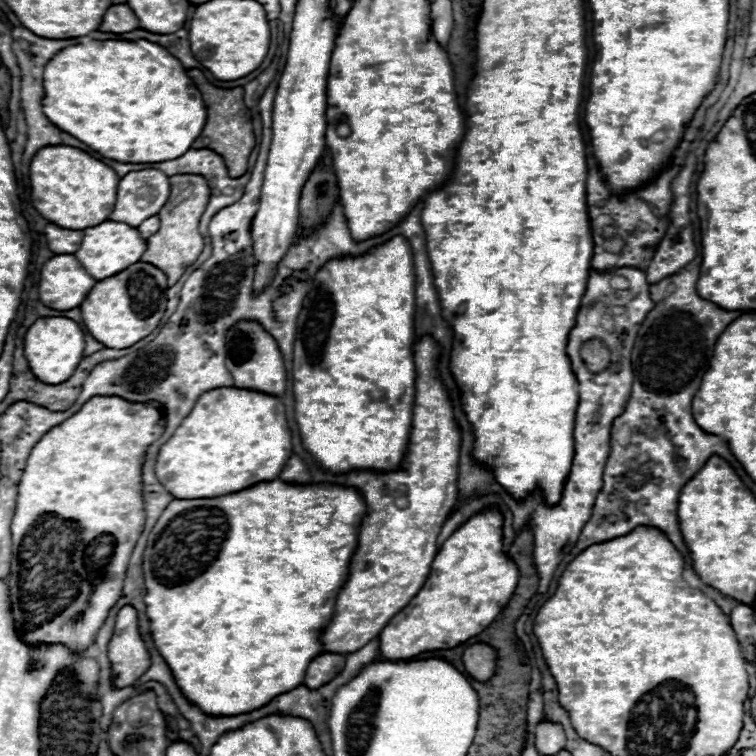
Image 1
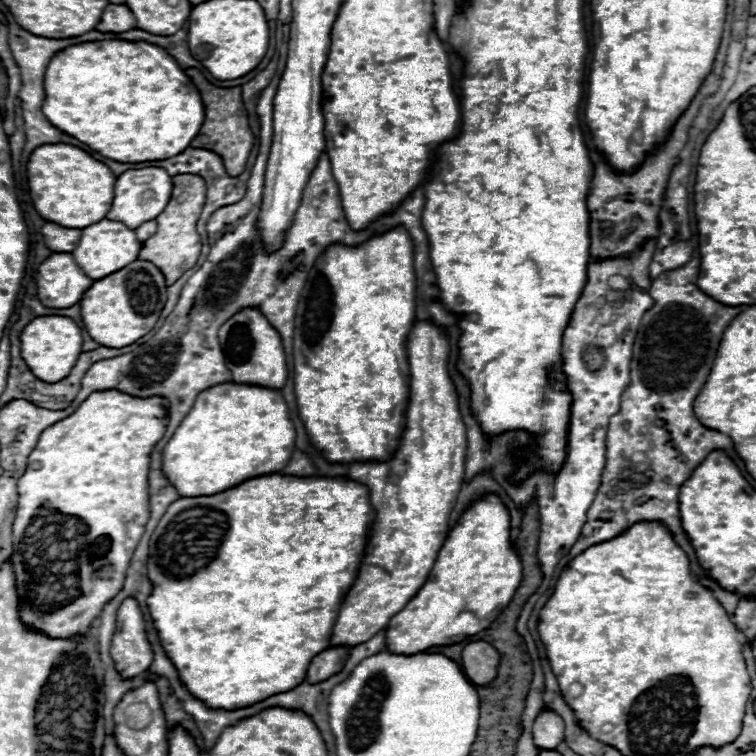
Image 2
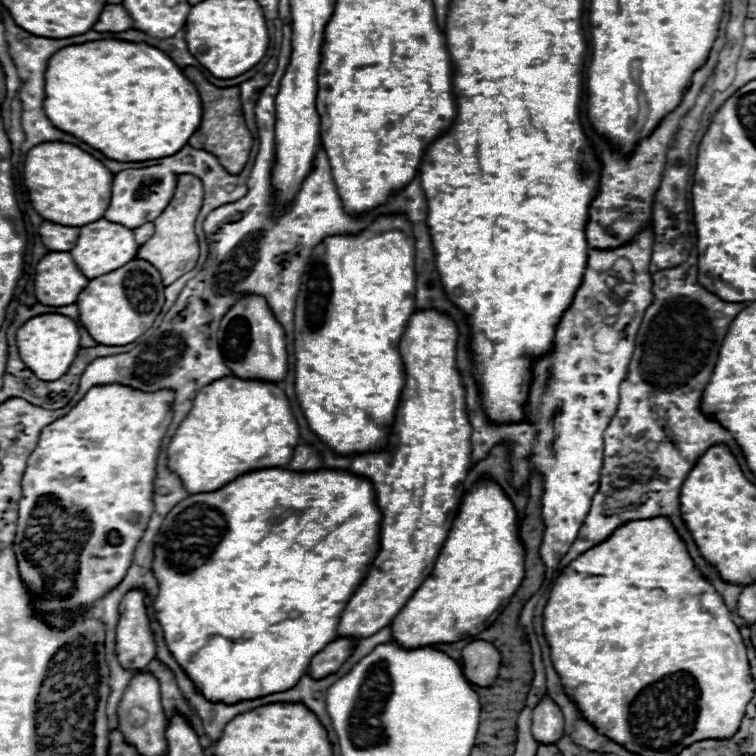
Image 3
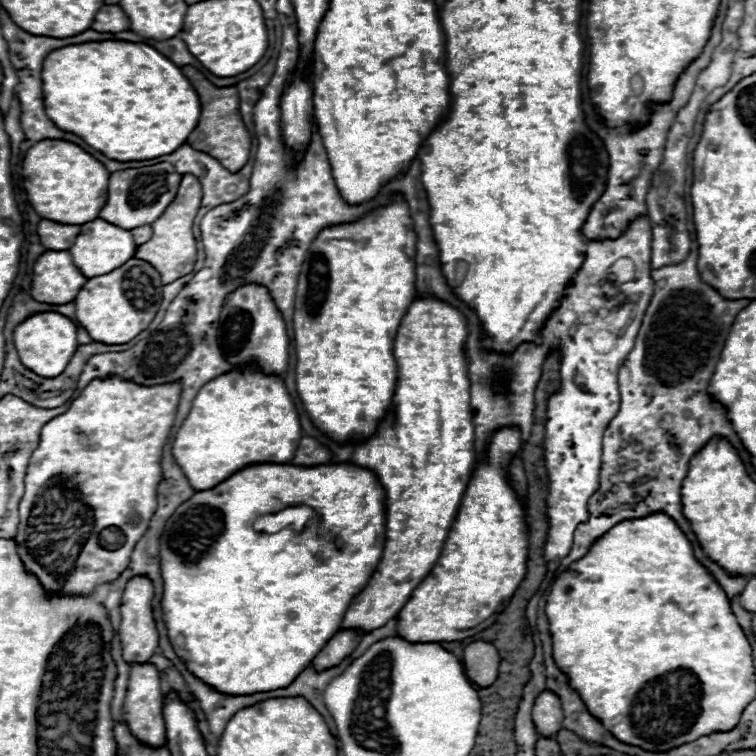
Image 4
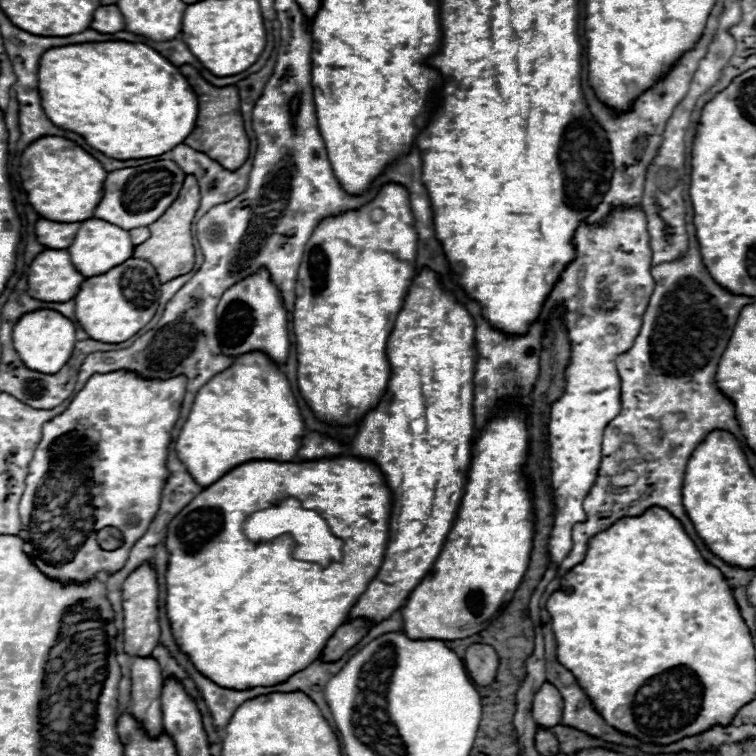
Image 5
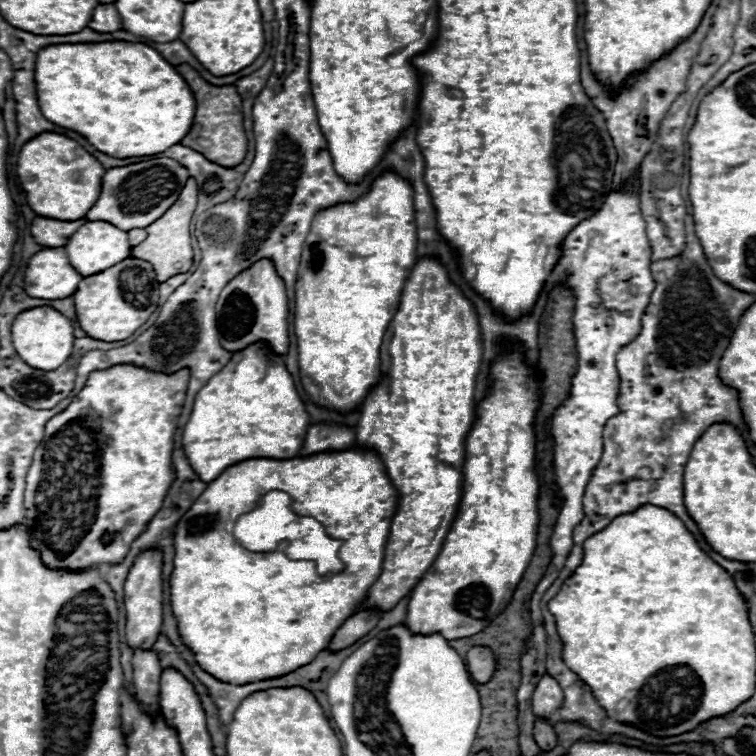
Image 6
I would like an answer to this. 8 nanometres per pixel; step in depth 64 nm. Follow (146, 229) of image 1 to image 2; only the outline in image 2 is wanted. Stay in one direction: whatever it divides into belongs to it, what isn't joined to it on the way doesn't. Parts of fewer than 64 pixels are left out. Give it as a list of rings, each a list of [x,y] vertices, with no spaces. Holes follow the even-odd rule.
[[[148,220],[146,224],[142,224],[142,226],[138,226],[134,232],[136,232],[136,236],[138,236],[138,240],[148,240],[154,232],[158,230],[158,224],[156,224],[156,220]]]

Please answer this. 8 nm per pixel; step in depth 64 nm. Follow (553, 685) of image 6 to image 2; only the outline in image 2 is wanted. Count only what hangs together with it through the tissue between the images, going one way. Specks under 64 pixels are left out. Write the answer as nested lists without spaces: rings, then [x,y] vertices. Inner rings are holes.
[[[542,708],[542,712],[538,714],[538,718],[534,722],[532,734],[534,734],[534,744],[538,748],[544,748],[544,750],[558,748],[564,742],[562,718],[558,714],[554,714],[552,710]]]

